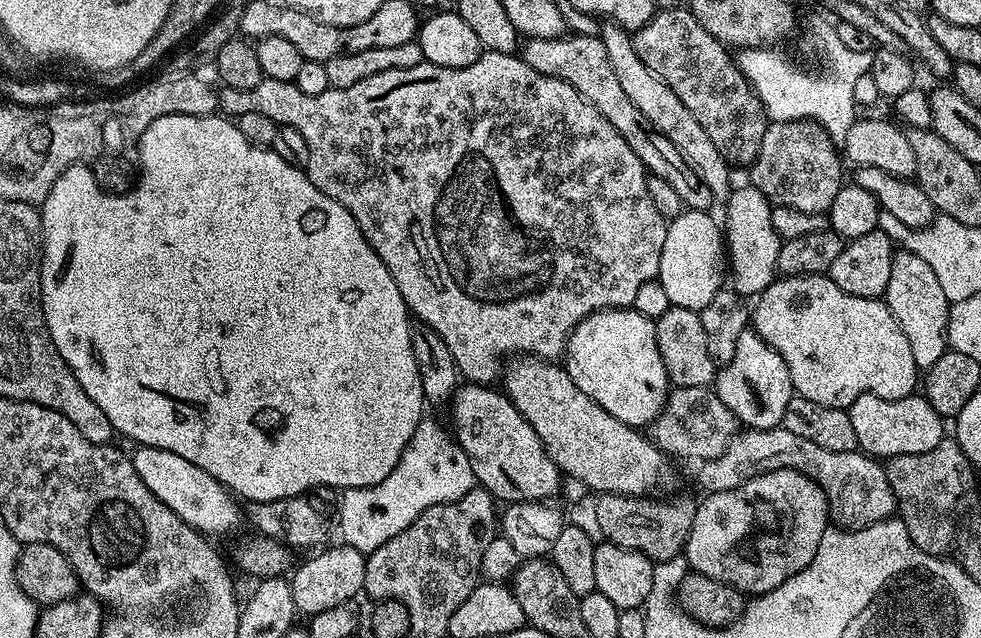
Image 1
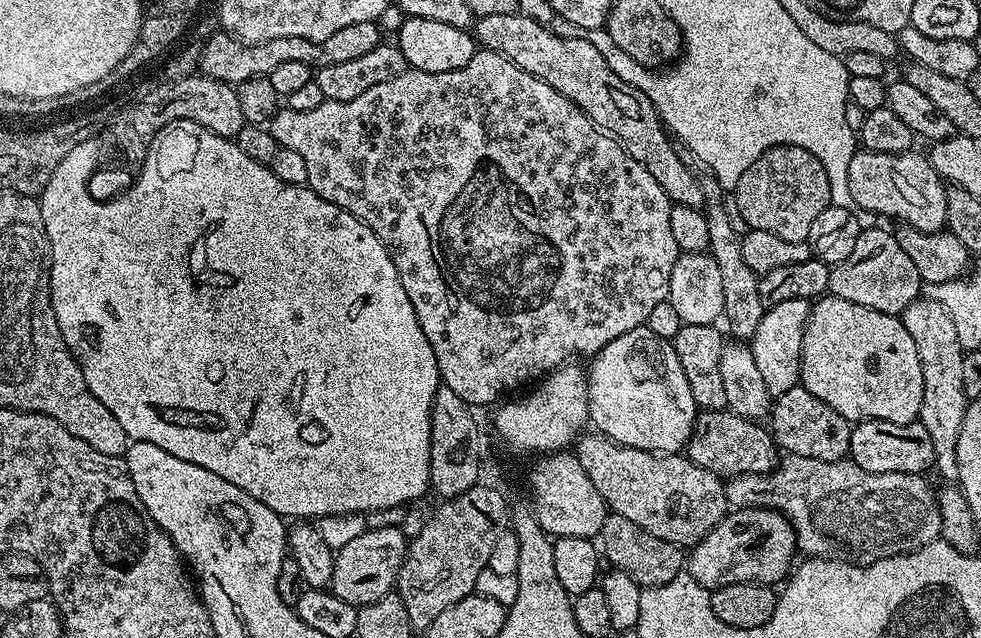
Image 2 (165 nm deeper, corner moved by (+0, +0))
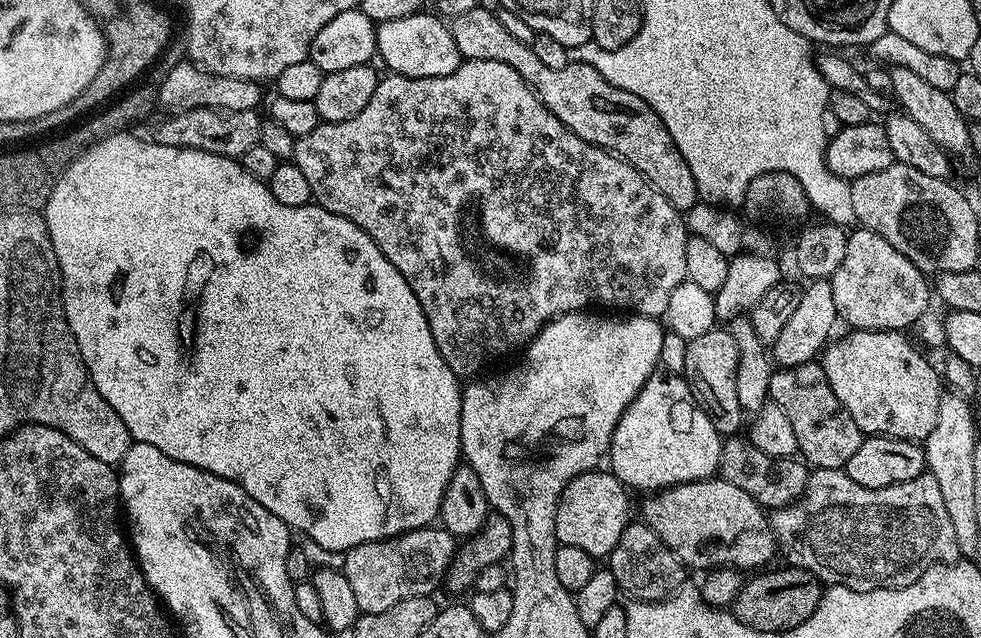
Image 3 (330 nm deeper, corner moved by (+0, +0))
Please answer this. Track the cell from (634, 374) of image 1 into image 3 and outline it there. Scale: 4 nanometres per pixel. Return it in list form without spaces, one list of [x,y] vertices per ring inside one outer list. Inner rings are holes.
[[[654,374],[628,403],[608,447],[607,463],[613,476],[629,490],[656,494],[675,484],[710,480],[720,467],[722,437],[700,409],[687,380],[680,374]]]

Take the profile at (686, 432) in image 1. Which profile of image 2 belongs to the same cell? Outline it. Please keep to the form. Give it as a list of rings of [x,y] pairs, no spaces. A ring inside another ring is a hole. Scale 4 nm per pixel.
[[[727,410],[701,411],[696,417],[686,445],[689,460],[721,478],[771,472],[778,463],[776,452],[778,453],[778,445],[763,423],[743,420],[738,414]]]

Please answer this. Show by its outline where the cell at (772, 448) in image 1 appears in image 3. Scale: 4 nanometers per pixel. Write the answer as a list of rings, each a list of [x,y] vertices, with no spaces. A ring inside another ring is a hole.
[[[817,468],[809,471],[806,490],[800,499],[785,508],[775,509],[770,519],[779,555],[784,555],[791,567],[814,574],[825,585],[841,584],[855,592],[910,586],[926,569],[936,564],[954,564],[961,559],[954,526],[950,523],[950,514],[946,514],[938,482],[927,474],[910,482],[870,490],[858,486],[854,478],[839,468]]]

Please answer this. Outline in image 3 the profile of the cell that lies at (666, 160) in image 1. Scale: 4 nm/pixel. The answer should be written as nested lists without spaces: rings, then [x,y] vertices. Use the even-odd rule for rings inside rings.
[[[477,6],[466,10],[466,14],[451,17],[450,27],[454,46],[458,46],[464,60],[493,60],[514,66],[514,70],[518,70],[518,74],[532,87],[554,118],[562,122],[562,126],[578,134],[578,138],[604,148],[634,166],[648,179],[650,186],[680,213],[688,213],[700,200],[690,166],[686,166],[686,158],[678,154],[678,146],[674,146],[674,138],[670,138],[666,126],[662,126],[658,114],[654,114],[654,110],[642,102],[638,94],[630,94],[630,90],[622,90],[606,82],[606,78],[602,78],[602,74],[589,64],[570,62],[562,70],[545,66],[534,54],[531,44],[523,44],[506,30],[506,26],[502,26],[491,7]]]

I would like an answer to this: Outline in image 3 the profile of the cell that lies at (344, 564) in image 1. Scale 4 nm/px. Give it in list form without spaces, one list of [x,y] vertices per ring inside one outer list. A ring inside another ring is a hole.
[[[429,526],[403,532],[389,540],[354,546],[344,553],[342,571],[346,582],[354,589],[354,599],[358,601],[361,613],[381,612],[398,606],[398,602],[406,602],[406,598],[432,596],[435,588],[445,583],[457,551],[457,537],[450,535],[443,526]]]

